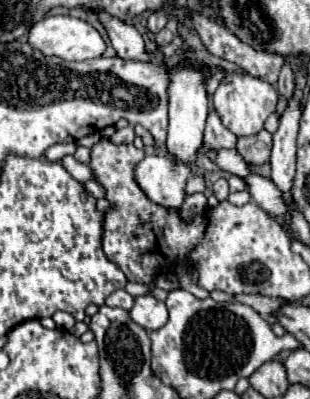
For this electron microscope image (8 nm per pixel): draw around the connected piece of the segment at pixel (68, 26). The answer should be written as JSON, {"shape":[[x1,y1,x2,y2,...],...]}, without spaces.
{"shape":[[44,16,36,24,32,24,28,32,28,44,34,50,40,50,44,56,58,56,62,60,88,60,104,54,106,44,96,28,88,22,72,18,72,16]]}

